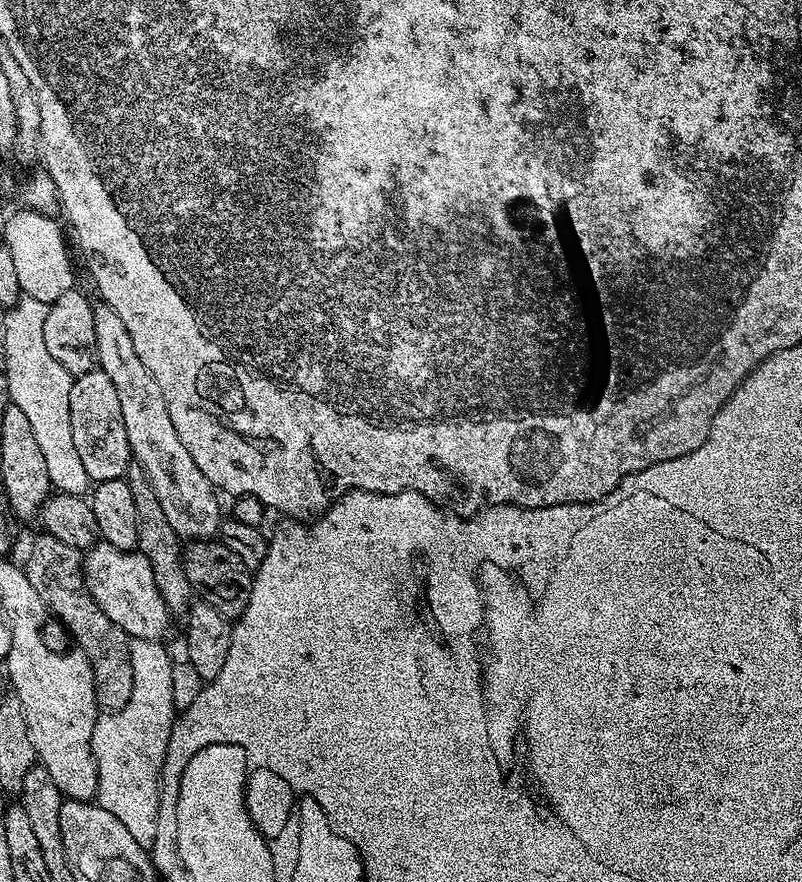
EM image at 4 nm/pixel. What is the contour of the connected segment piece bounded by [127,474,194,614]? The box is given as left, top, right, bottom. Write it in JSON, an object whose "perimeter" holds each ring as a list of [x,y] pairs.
{"perimeter":[[[143,474],[129,475],[127,482],[130,486],[130,498],[134,498],[134,514],[138,514],[138,550],[148,559],[154,570],[158,594],[162,594],[169,613],[187,613],[194,589],[186,578],[180,535],[166,519],[166,510],[162,510],[162,502],[158,502],[158,494],[154,494],[154,486],[150,486],[150,478]]]}

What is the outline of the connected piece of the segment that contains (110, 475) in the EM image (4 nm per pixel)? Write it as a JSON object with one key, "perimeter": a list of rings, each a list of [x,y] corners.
{"perimeter":[[[95,368],[73,379],[70,388],[70,430],[73,431],[74,446],[77,448],[78,458],[86,469],[89,481],[97,484],[102,481],[119,480],[127,473],[126,468],[132,459],[126,426],[122,419],[122,404],[114,382],[111,382],[110,376],[105,371]]]}

